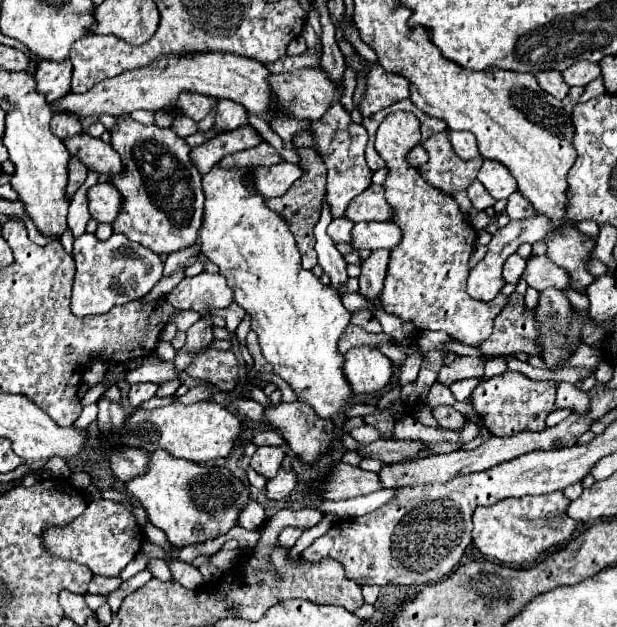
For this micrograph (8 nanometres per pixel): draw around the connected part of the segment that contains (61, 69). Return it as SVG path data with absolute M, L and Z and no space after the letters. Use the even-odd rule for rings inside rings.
M40 61L34 77L36 77L36 91L42 93L48 103L52 103L70 91L72 65L70 61L64 63Z

